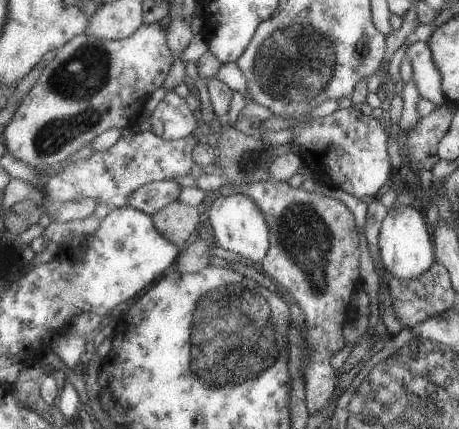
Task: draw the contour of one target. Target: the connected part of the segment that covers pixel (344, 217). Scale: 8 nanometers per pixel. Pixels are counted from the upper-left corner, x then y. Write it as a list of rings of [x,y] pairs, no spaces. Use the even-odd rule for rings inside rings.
[[[288,180],[242,184],[237,193],[252,196],[270,226],[270,250],[258,268],[294,299],[304,315],[304,340],[309,351],[304,370],[310,413],[320,412],[332,398],[340,372],[332,368],[332,357],[344,346],[344,325],[358,316],[351,304],[360,290],[360,236],[350,208],[336,198],[293,188]]]

